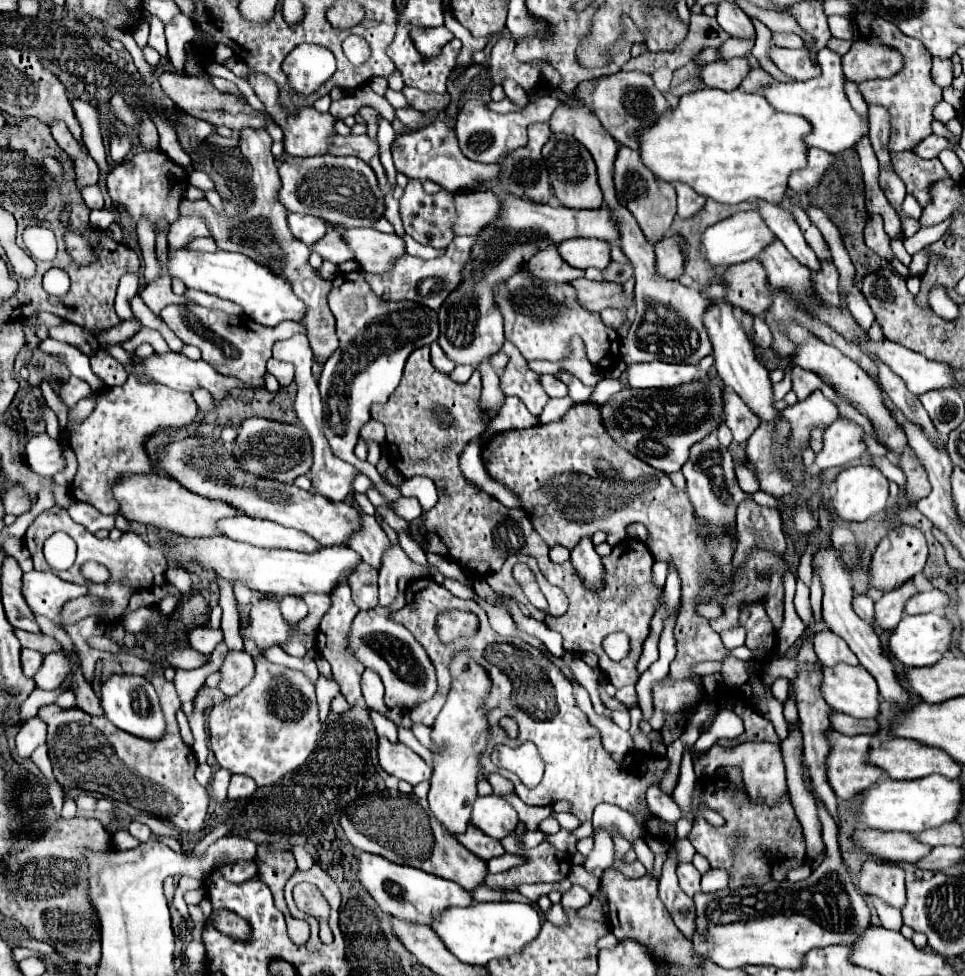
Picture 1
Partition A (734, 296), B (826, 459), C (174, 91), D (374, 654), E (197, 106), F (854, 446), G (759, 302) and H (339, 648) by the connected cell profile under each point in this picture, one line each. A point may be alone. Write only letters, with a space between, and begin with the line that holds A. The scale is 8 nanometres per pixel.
A G
B F
C E
D
H

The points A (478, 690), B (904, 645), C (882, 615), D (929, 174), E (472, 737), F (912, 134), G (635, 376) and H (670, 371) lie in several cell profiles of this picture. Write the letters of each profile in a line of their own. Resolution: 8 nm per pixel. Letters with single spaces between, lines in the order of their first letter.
A E
B
C
D
F
G H

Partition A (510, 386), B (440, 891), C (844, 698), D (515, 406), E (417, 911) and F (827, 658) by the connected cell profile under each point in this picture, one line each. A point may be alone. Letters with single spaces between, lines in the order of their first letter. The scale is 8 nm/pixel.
A
B E
C
D
F

